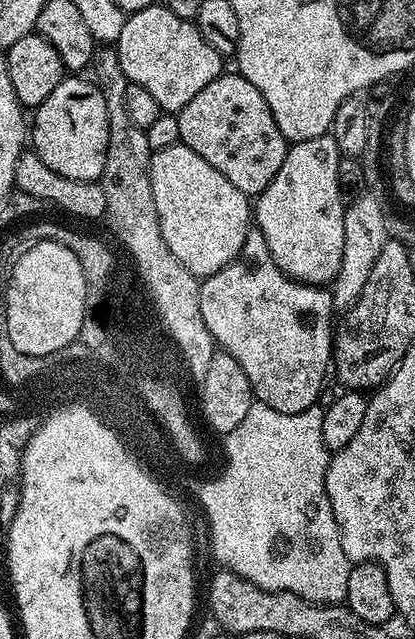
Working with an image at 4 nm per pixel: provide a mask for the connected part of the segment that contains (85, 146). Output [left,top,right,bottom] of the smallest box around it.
[30,77,108,181]

